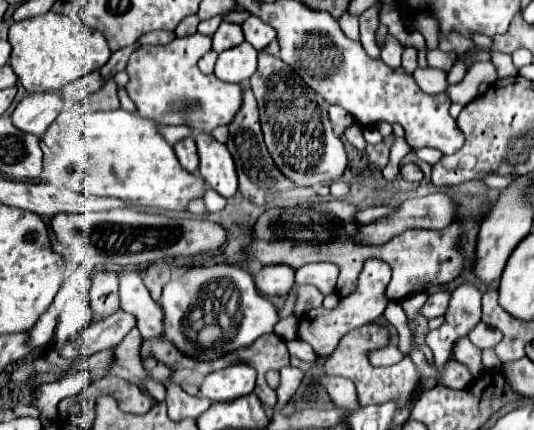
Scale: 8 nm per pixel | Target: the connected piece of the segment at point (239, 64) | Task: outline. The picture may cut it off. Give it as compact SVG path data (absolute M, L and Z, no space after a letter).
M240 44L236 48L228 48L218 54L214 74L224 82L246 82L256 72L256 56L258 52L248 44Z

